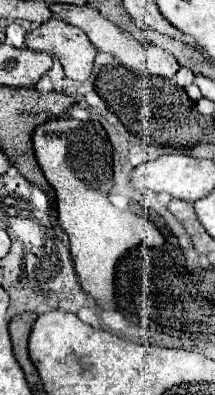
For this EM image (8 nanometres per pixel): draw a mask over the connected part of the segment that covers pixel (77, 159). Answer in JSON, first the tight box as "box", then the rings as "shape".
{"box":[32,118,164,310],"shape":[[[50,118],[34,128],[32,146],[42,174],[56,192],[58,224],[70,238],[70,256],[80,286],[100,308],[114,310],[114,268],[118,258],[140,242],[162,246],[164,236],[146,218],[138,218],[130,210],[118,210],[108,202],[106,196],[112,188],[112,144],[100,122]]]}

